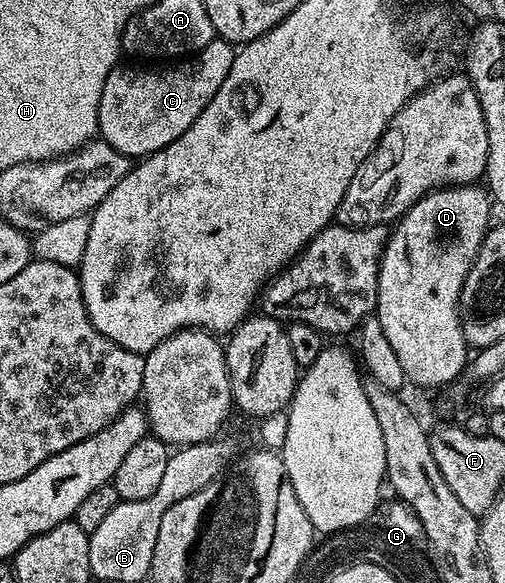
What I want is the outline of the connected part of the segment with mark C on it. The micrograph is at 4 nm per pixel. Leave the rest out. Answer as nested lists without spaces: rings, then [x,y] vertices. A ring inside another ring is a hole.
[[[216,39],[209,43],[197,54],[186,59],[175,59],[170,63],[155,63],[152,69],[146,69],[143,63],[120,63],[113,71],[109,71],[109,79],[105,79],[105,87],[101,91],[99,104],[99,132],[98,136],[107,141],[117,151],[121,151],[129,158],[142,159],[150,157],[152,153],[161,151],[173,139],[177,139],[209,107],[213,95],[225,83],[225,75],[229,75],[229,67],[233,67],[237,49],[230,41]]]

